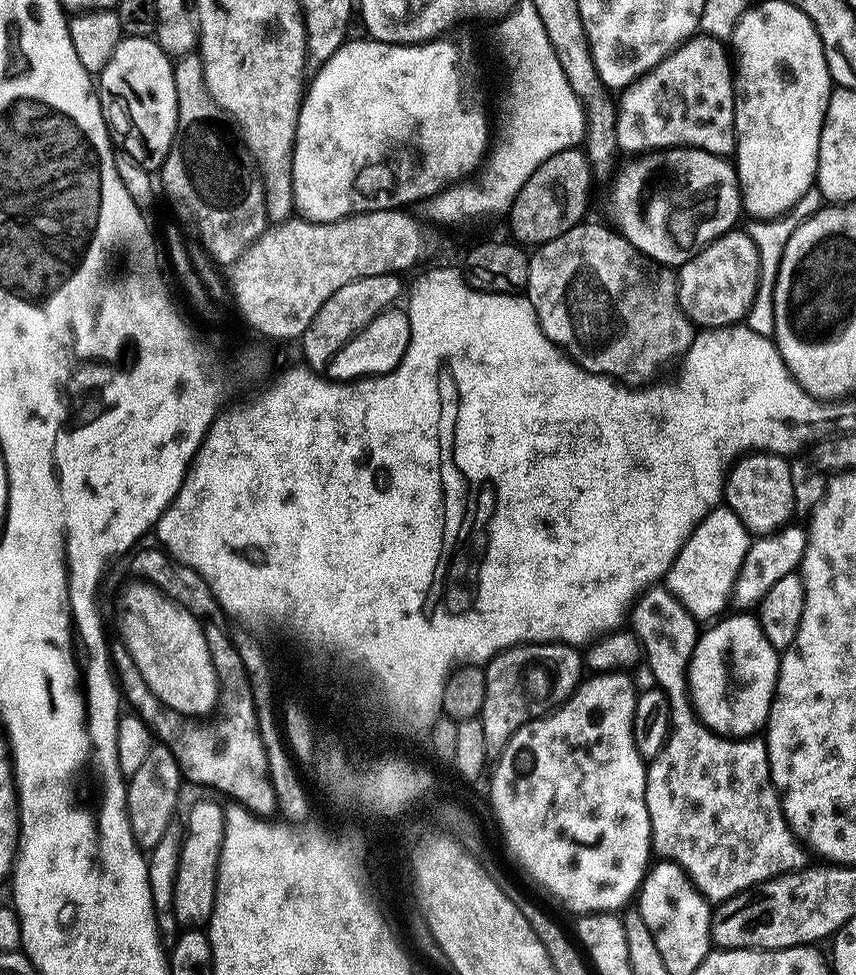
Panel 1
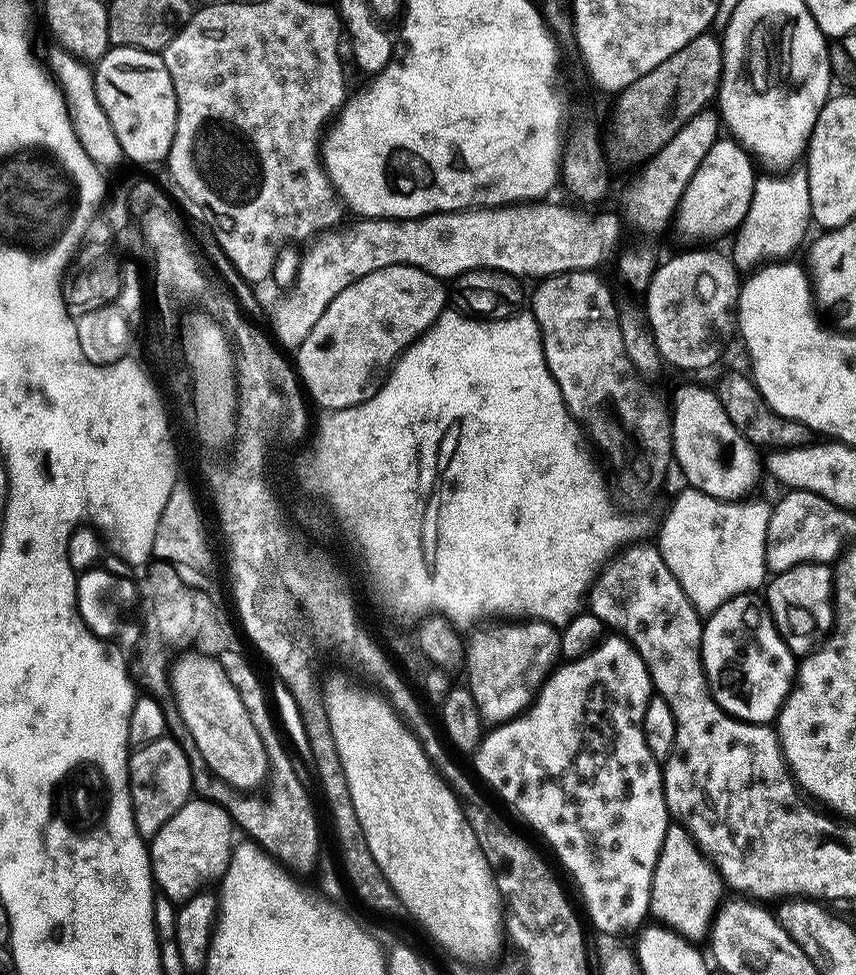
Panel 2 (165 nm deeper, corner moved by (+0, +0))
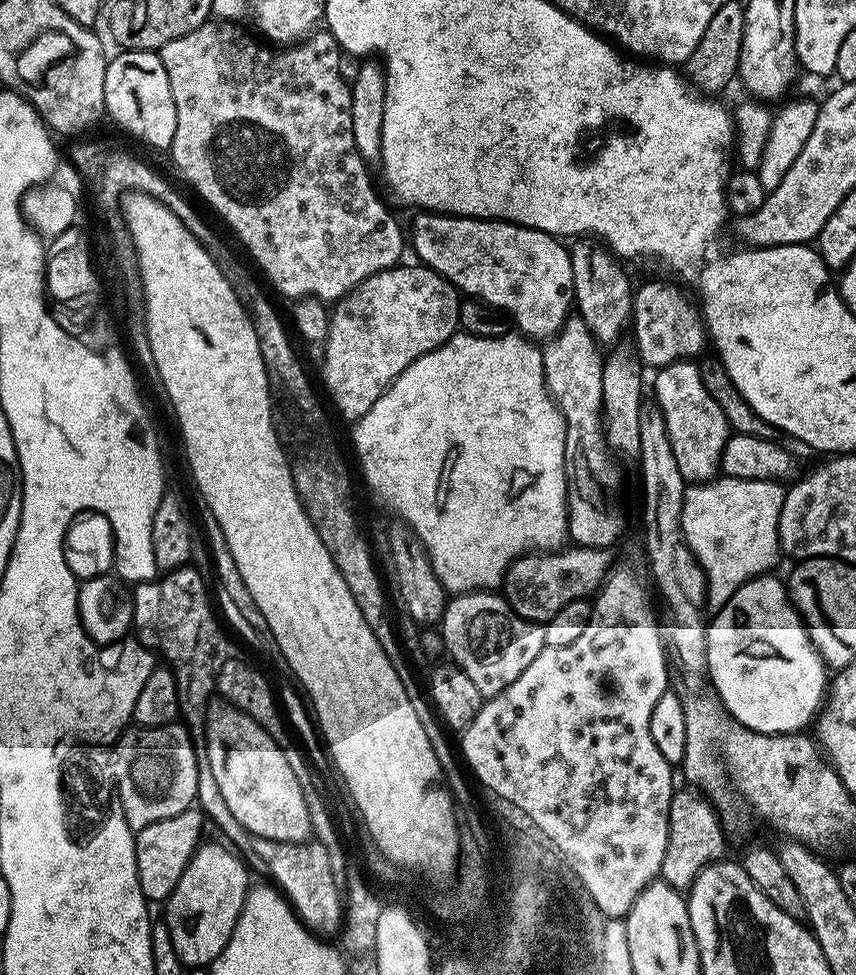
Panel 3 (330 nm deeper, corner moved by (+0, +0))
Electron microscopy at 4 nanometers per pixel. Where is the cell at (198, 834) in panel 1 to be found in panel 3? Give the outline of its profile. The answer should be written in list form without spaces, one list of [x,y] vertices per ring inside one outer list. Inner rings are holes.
[[[191,807],[182,814],[174,814],[174,818],[162,818],[162,822],[154,822],[135,833],[138,882],[145,900],[163,902],[174,890],[174,886],[178,886],[182,870],[186,870],[190,858],[202,843],[200,835],[204,832],[204,824],[205,813]]]

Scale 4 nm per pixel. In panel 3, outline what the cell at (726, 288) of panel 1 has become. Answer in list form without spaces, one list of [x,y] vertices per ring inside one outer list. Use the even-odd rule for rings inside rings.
[[[656,280],[653,284],[642,285],[641,288],[639,285],[632,298],[630,328],[631,331],[636,331],[634,343],[641,365],[648,367],[649,364],[652,370],[659,370],[679,360],[699,357],[704,344],[706,348],[709,343],[704,317],[701,316],[693,297],[683,287],[673,284],[663,284],[662,281]]]

